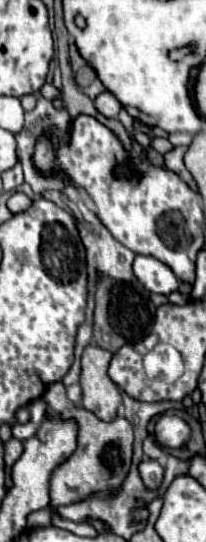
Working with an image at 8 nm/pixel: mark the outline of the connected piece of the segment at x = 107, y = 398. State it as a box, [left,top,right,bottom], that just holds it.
[81,346,121,422]

